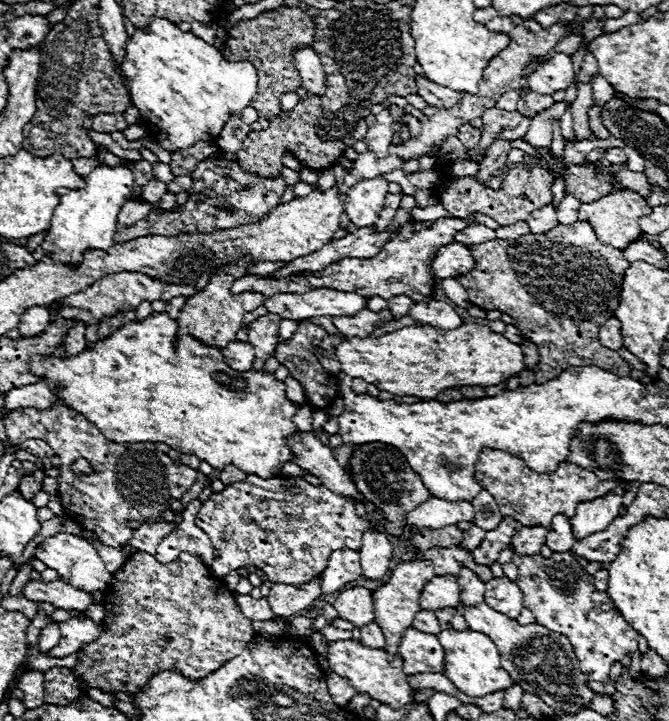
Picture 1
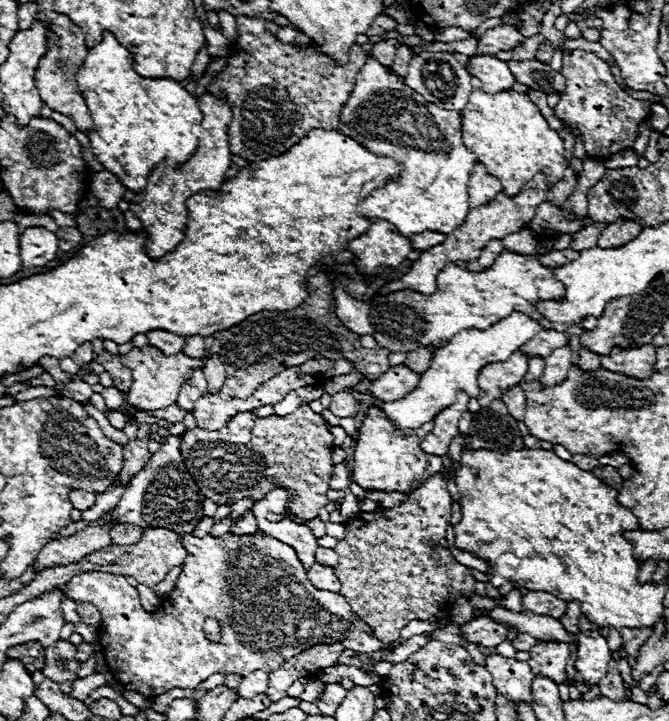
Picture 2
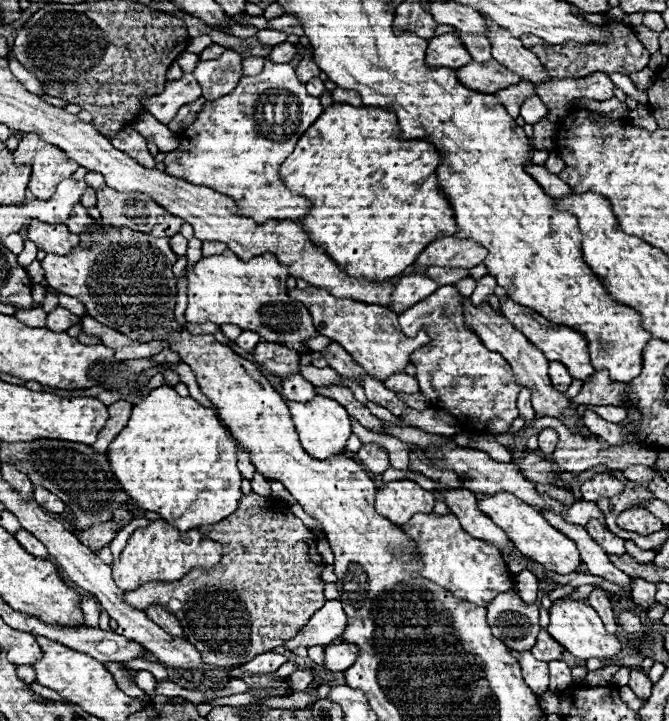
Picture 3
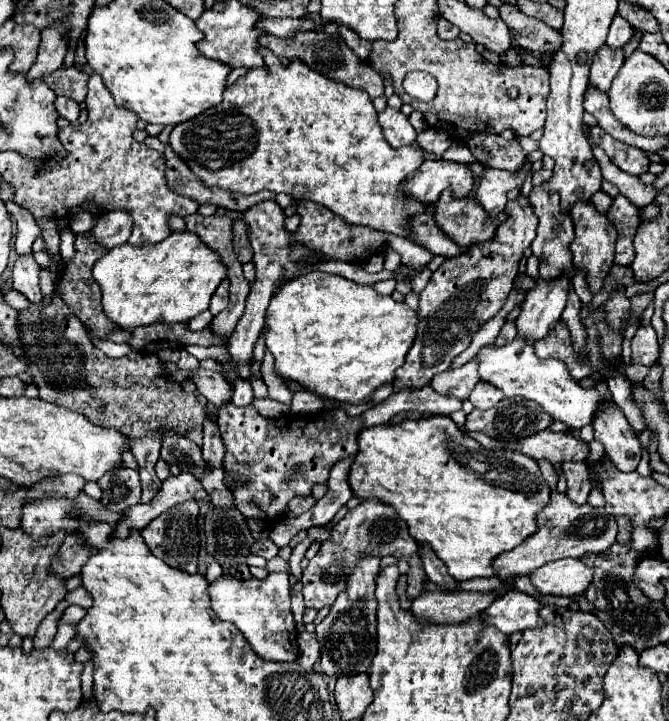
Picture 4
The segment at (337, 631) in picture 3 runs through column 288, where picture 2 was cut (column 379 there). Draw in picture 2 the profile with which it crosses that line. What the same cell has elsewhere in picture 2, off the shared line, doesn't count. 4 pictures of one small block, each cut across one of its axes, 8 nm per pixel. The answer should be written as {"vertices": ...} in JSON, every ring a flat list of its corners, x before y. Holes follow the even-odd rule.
{"vertices":[[228,532,228,534,218,536,218,538,214,538,214,536,210,536,210,534,204,536,204,538,198,538,198,536,194,536,194,534,182,534,180,538,182,538,180,542,184,544,184,548,188,550,188,560,186,560,184,566,182,566,182,572,180,572,180,576,178,576,178,580,176,580,174,590,164,598,162,606,160,606,156,612,146,612,146,610,142,608,136,588,130,586,128,580,122,578,122,576,104,574,104,572,85,572,74,576,74,578,64,586,68,598,72,598,74,602,90,602,90,604,94,604,94,606,100,610,100,618,102,618,102,620,100,620,100,626,98,626,98,634,100,634,100,636,98,636,98,642,102,644,102,654,104,654,104,658,106,658,108,668,110,668,112,674,116,676,118,684,124,686,124,690,134,690,134,692,138,692,138,694,142,694,142,696,146,696,146,698,154,698,154,696,160,696,160,694,164,694,164,692,168,692,168,690,172,690,172,688,196,688,196,686,198,686,200,682,204,682,210,674,240,674,240,676,246,676,248,672,254,672,254,670,272,672,272,670,280,668,286,660,290,660,292,656,304,652,306,648,310,648,310,646,314,646,314,644,340,642,340,644,344,644,346,648,350,648,350,650,354,650,354,652,364,652,364,654,378,652,378,650,382,648,382,646,380,646,380,640,372,634,370,626,368,626,364,620,360,620,360,616,356,616,356,614,352,612,352,608,350,608,350,604,346,602,346,598,340,596,340,594,320,592,318,588,314,588,314,586,308,582,306,570,302,568,298,556,296,556,296,552,294,552,294,548,288,546,288,544,284,544,284,542,280,542,280,540,276,540,276,538,272,538,270,534,266,534,266,532,256,532,256,534,240,534,240,536,236,536,236,534,230,534,230,532],[206,618,216,618,216,620,220,622,220,642,210,642,210,640,206,638,204,628,202,628,202,624,204,624]]}

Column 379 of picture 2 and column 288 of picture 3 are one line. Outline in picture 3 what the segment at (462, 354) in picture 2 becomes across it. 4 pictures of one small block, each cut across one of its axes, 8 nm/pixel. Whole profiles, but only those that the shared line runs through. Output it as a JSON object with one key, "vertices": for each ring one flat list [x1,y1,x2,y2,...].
{"vertices":[[314,396,308,402,288,402,288,408,292,412,292,420,296,424,296,430,300,434,302,448,318,460,326,460,330,456,342,454,346,450,346,442,352,436,350,416,344,406,340,406,336,400,330,400,326,396]]}

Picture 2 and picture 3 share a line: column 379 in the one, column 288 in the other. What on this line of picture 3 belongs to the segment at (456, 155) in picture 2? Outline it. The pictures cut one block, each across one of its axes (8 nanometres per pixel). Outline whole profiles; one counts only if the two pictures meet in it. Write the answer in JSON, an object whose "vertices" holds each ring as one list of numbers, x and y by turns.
{"vertices":[[296,52,296,56,286,64,266,60,264,70,258,76,242,76,230,94,216,100,206,100,194,124,182,130,180,146,166,154,164,172,170,176,180,176,182,180,192,180,192,184,208,184,208,188,216,188,216,192,232,196,240,216,248,216,256,224,264,224,266,220,298,220,300,216,308,214,310,202,290,192,278,176,278,166,288,158,306,128,310,128,310,124,314,124,314,120,318,120,324,112,320,100,308,96,304,84,300,84,296,78,294,68,300,58,302,54]]}

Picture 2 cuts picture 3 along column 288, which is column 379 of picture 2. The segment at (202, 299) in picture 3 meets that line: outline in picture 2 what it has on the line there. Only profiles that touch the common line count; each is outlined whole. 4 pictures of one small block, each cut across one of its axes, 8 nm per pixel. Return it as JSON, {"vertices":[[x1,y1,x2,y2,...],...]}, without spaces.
{"vertices":[[502,250,500,256,494,260,494,264,490,268,486,268,484,272,470,272,464,270,456,264,446,264,446,268,438,274,436,286,438,290,434,294,420,294,414,290,400,290,392,296,376,296,372,298,372,302,360,302,354,300,352,296,348,296,344,292,344,288,338,284,338,280,334,278,334,274,328,272,332,284,334,284,334,296,336,296,336,314,340,316,340,320,344,320,346,328,352,328,352,332,356,334,370,334,376,338,378,348,386,348,388,352,412,352,418,350,420,346,434,346,436,350,442,348,444,344,448,344,452,340,452,336,456,336,462,330,486,330,492,324,508,318,512,312,524,312,526,316,534,318,540,326,544,328,554,328,552,322,548,322,538,308,534,306,534,302,538,300,564,300,564,284,558,282,554,278,556,268,548,268,542,266,540,260,536,256,524,256,524,254,516,254,516,252,508,252]]}

